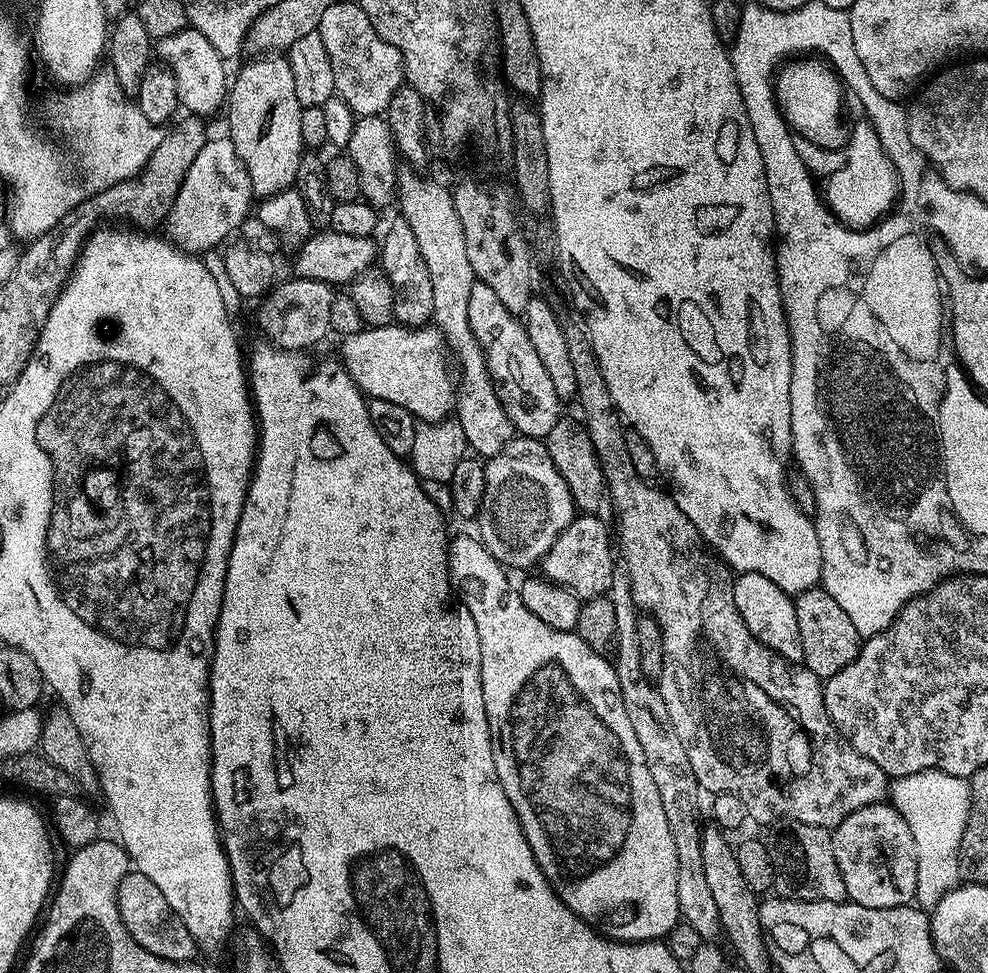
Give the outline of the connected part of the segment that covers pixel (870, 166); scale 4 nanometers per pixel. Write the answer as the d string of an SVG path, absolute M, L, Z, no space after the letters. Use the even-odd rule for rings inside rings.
M862 124L856 130L854 144L836 144L822 146L818 142L798 142L796 160L802 160L806 166L806 178L812 183L812 192L817 193L825 207L825 212L832 222L848 228L848 234L869 235L878 230L887 217L897 215L898 188L895 183L880 184L880 160L885 159L884 145L880 143L878 134L872 124Z

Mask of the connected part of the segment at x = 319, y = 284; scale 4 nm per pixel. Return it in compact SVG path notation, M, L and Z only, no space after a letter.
M291 278L285 284L277 283L267 293L264 305L256 312L256 320L267 339L285 350L309 350L330 332L330 302L337 293L327 279L302 280Z

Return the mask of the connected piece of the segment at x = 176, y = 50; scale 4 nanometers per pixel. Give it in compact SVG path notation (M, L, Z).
M189 26L170 38L162 38L155 45L154 52L159 63L171 72L174 82L178 84L180 108L188 111L185 113L196 118L209 118L219 108L221 111L225 107L230 91L230 76L224 73L226 60L218 54L218 50L214 50L214 46L210 46L206 34Z

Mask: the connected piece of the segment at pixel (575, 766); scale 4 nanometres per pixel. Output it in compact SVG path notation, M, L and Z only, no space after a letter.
M475 535L451 537L448 546L448 578L459 599L470 610L474 626L478 628L482 698L486 706L488 733L492 739L492 757L496 773L502 782L502 790L506 798L510 798L510 806L514 806L516 817L526 834L526 842L530 842L530 850L538 866L544 871L544 876L558 893L560 900L575 916L585 920L590 927L609 940L639 942L667 937L681 923L678 906L678 850L674 850L674 838L670 834L670 822L666 822L666 810L662 810L662 798L658 798L658 786L654 786L654 778L650 778L646 757L642 755L642 745L638 743L634 726L630 726L630 717L626 715L613 661L607 655L586 646L586 642L582 642L576 631L552 629L546 622L535 617L518 599L514 584L512 588L507 574L509 575L505 565L499 564Z

